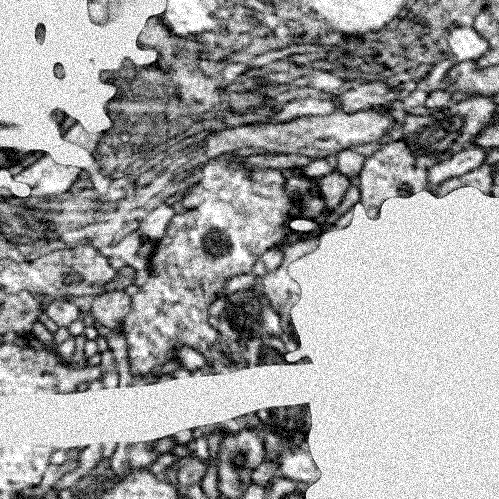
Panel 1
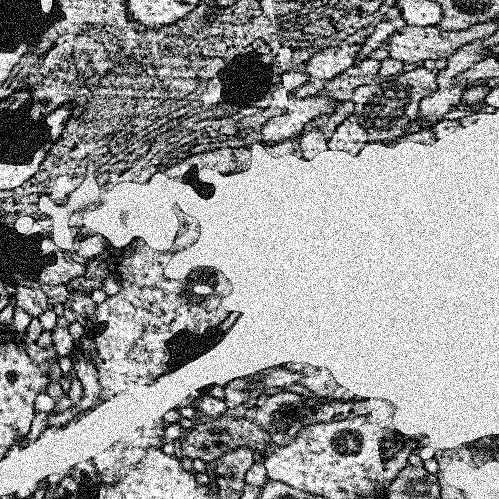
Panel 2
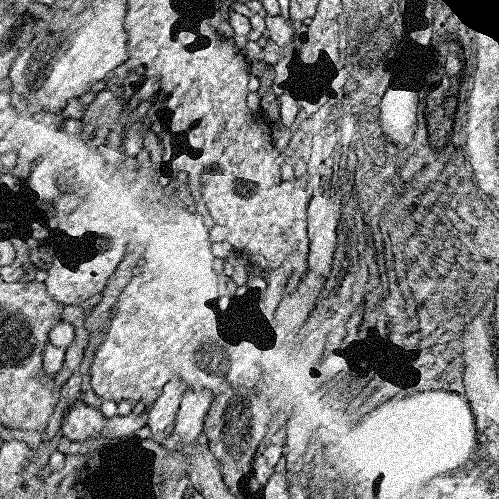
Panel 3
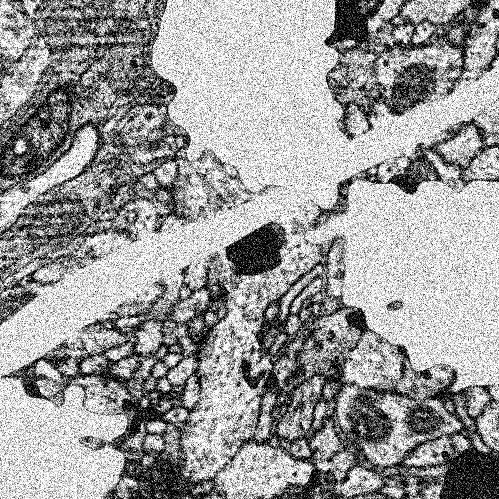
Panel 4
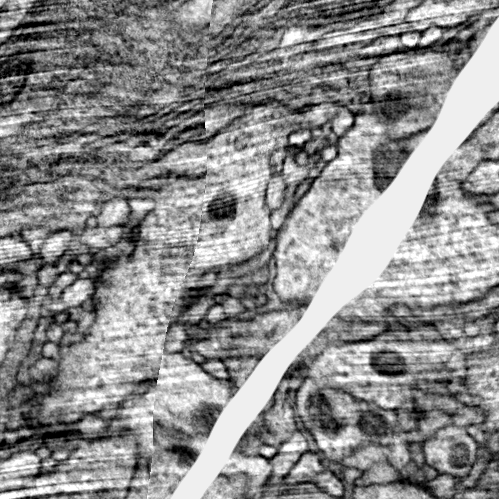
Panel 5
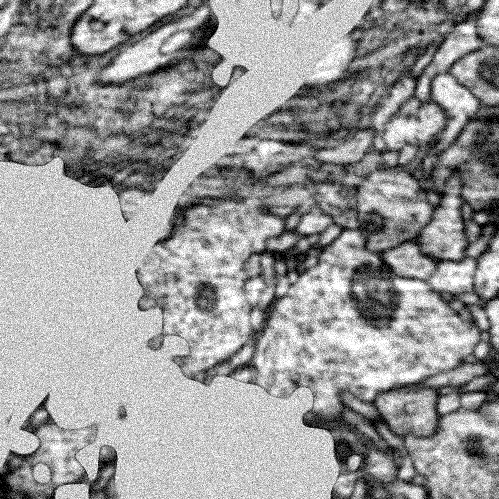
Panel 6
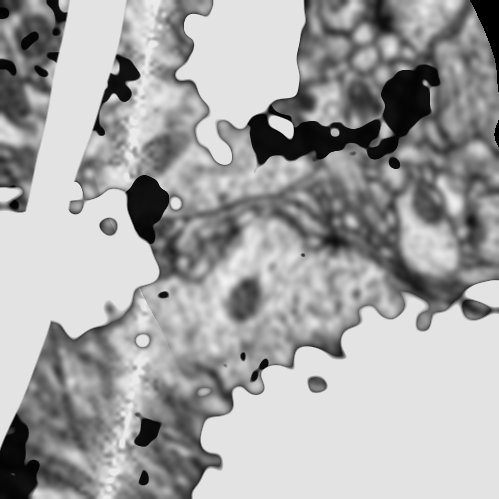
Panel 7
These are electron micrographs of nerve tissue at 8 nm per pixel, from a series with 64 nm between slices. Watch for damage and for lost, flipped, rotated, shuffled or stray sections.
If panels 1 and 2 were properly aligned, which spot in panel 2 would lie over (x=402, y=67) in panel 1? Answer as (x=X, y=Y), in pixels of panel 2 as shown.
(x=352, y=33)

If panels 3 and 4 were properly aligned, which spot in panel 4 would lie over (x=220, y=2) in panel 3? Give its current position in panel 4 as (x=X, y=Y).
(x=174, y=403)

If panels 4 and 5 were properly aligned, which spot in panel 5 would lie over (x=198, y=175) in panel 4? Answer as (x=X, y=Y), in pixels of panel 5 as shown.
(x=179, y=209)

